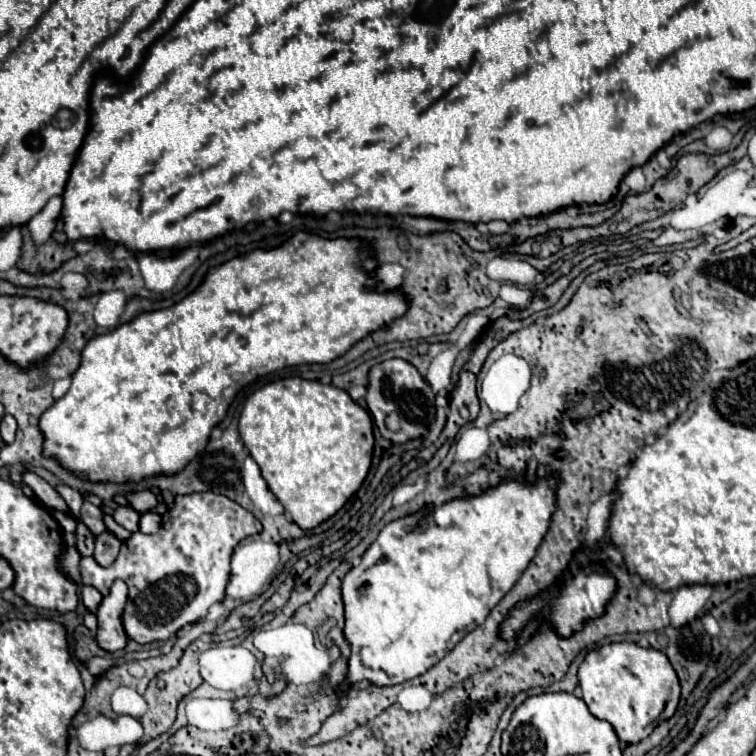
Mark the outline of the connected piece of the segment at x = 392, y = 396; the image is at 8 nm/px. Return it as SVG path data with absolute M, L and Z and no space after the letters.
M388 359L370 369L370 383L366 395L368 411L374 417L380 435L392 443L406 443L418 439L434 421L434 391L414 365L404 359Z

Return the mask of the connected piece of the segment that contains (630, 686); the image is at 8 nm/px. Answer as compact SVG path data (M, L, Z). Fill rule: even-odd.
M610 643L588 651L578 667L578 685L590 713L608 721L622 743L640 743L648 725L658 719L678 677L662 651L644 649L636 643Z

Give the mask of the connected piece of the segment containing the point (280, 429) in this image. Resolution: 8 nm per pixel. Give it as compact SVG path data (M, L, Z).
M298 377L268 383L246 399L238 429L250 457L258 461L268 489L304 531L318 527L342 509L370 469L372 417L334 385Z

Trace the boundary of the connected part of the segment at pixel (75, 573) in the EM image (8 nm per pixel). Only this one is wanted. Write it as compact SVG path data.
M66 547L64 553L60 553L60 569L80 585L80 571L78 571L78 563L80 563L80 553L76 551L76 547Z

